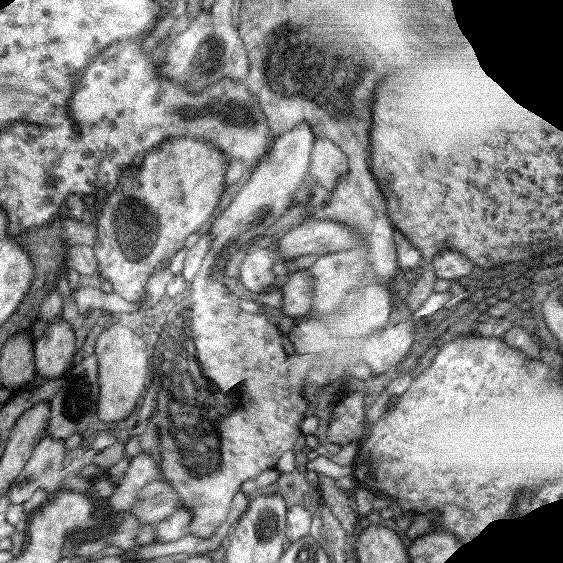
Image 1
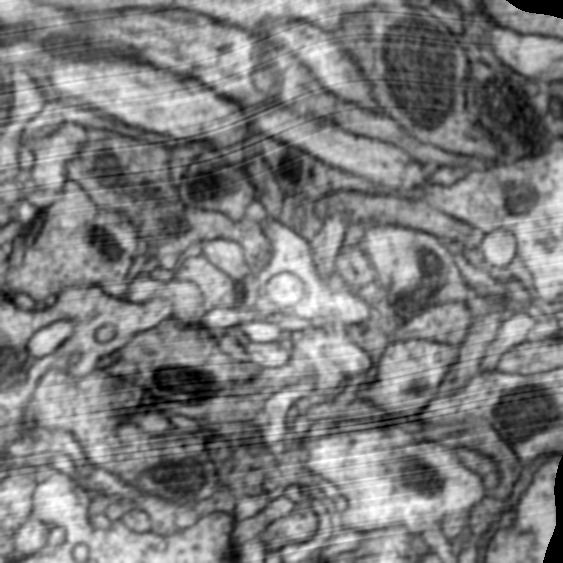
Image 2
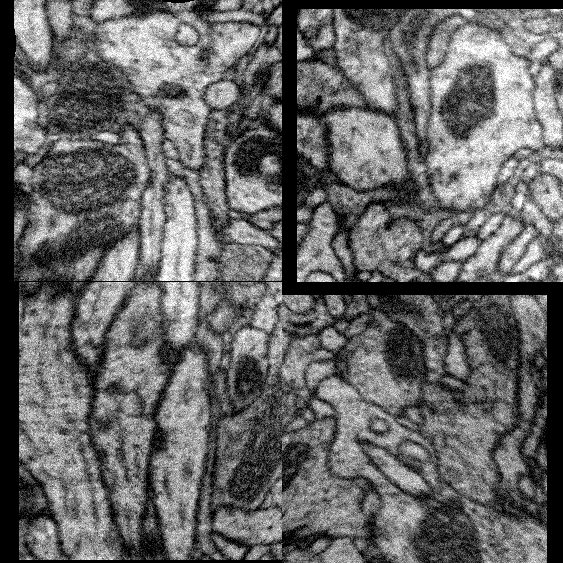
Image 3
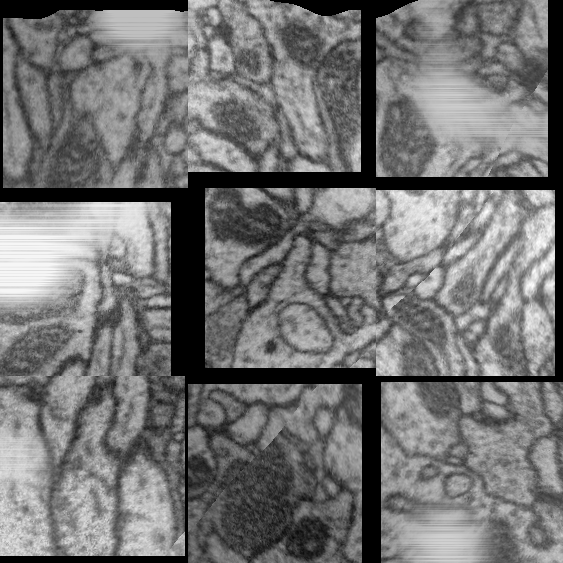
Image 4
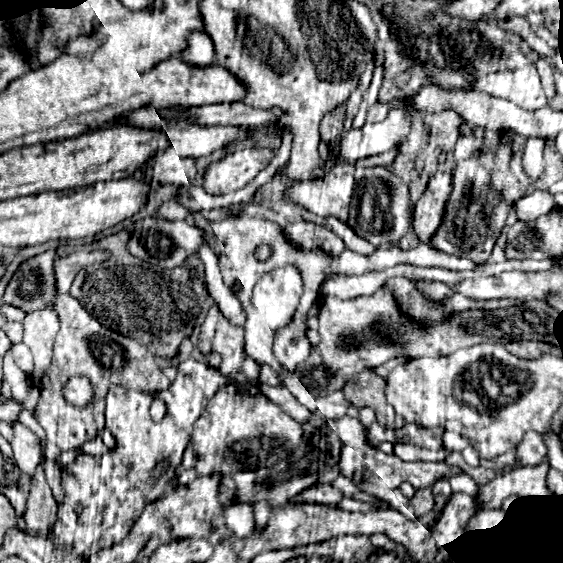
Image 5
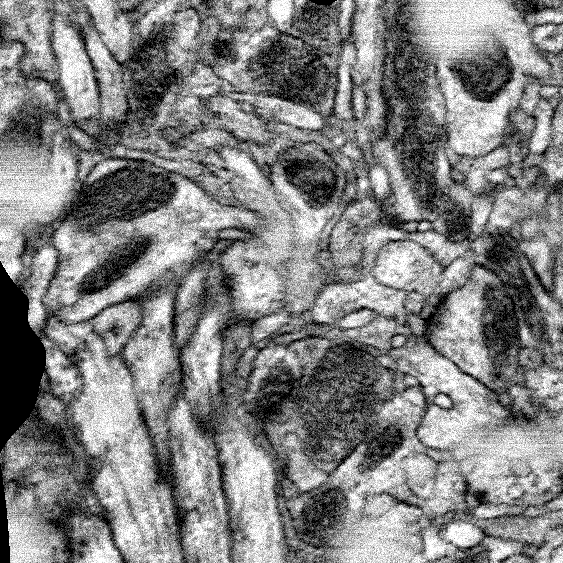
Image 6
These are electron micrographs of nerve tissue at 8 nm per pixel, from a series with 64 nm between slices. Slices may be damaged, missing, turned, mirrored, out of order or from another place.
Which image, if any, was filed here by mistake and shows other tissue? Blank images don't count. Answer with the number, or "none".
1

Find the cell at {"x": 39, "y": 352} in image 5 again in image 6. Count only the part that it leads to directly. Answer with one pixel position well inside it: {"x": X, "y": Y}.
{"x": 377, "y": 506}

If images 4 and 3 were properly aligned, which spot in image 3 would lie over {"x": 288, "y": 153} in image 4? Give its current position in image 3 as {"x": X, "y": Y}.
{"x": 345, "y": 116}

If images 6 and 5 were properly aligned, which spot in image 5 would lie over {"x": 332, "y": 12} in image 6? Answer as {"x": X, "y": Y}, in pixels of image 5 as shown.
{"x": 526, "y": 253}

